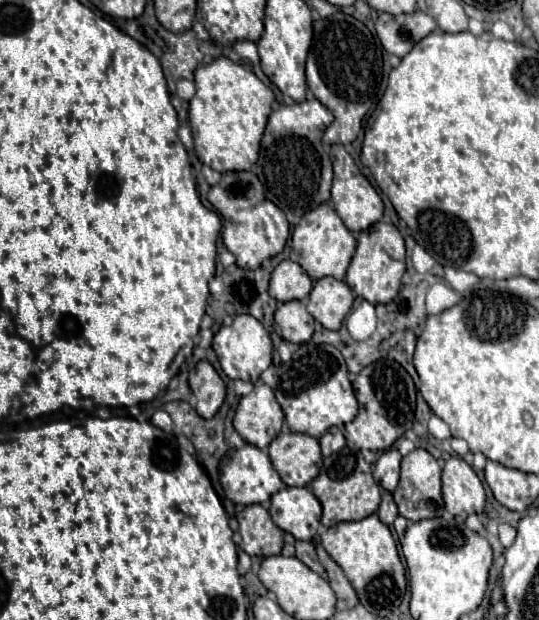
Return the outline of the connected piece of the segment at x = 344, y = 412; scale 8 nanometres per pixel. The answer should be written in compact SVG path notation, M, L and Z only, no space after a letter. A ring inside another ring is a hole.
M301 344L293 352L289 370L277 380L273 390L285 412L285 422L293 432L319 438L331 426L340 426L343 430L345 423L351 422L357 414L357 398L349 382L347 364L341 352L329 344Z

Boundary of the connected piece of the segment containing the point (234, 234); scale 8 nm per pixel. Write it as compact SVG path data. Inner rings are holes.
M225 172L221 180L211 186L207 200L223 218L223 244L237 258L237 266L255 270L265 258L279 254L289 238L289 222L281 208L269 202L263 194L263 186L253 172Z

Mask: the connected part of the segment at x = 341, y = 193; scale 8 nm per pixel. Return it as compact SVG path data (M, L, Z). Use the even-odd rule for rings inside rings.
M337 146L333 148L333 170L335 170L335 176L333 176L333 188L331 188L331 204L333 204L335 212L339 214L339 218L351 232L367 230L371 224L375 224L383 216L385 206L383 206L381 196L375 192L375 188L369 184L369 180L357 170L351 156L347 156Z

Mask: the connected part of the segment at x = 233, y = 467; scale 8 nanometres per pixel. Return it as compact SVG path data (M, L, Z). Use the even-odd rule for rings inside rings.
M243 444L243 448L229 452L229 460L221 468L221 486L229 500L233 500L235 504L247 506L247 504L267 502L277 490L283 488L283 482L279 478L279 474L275 472L265 450L261 450L253 444Z

